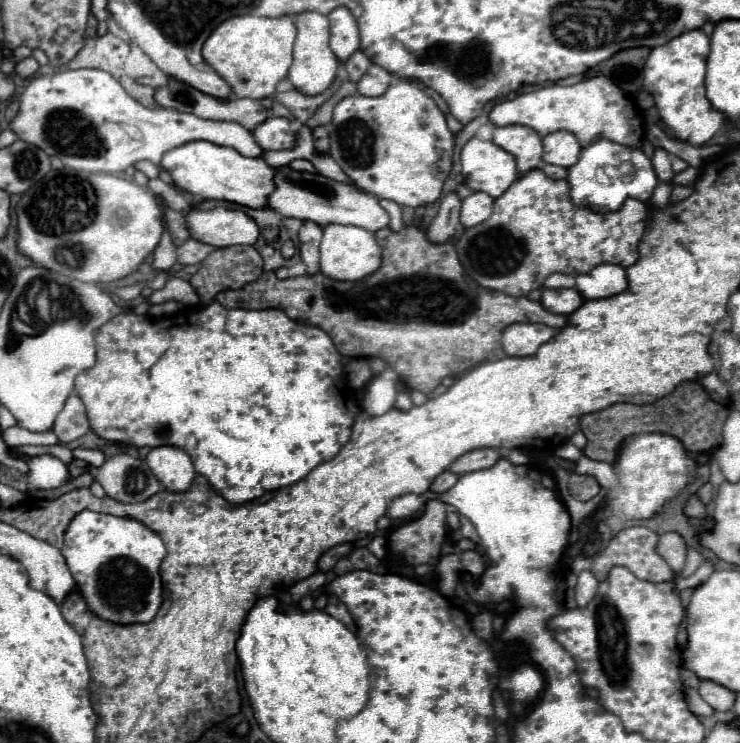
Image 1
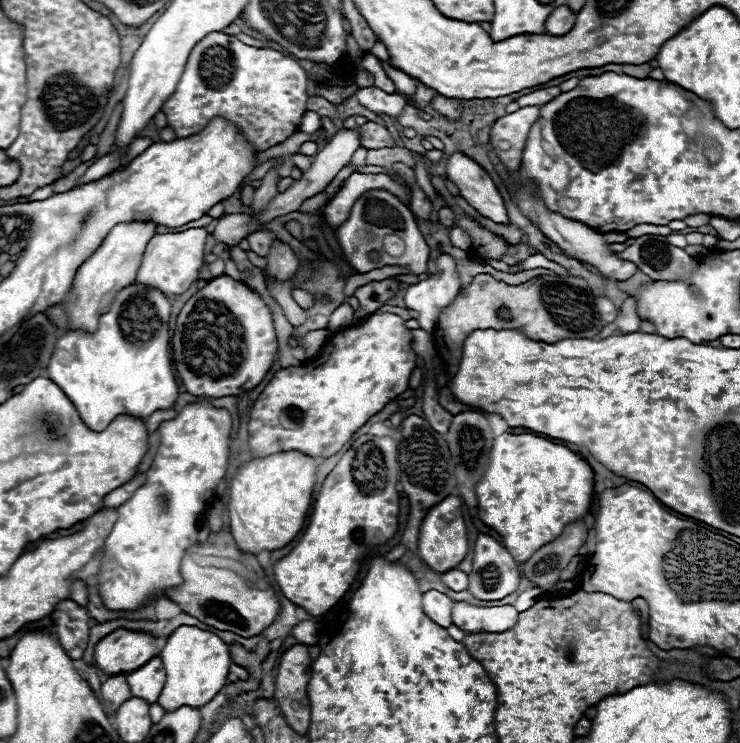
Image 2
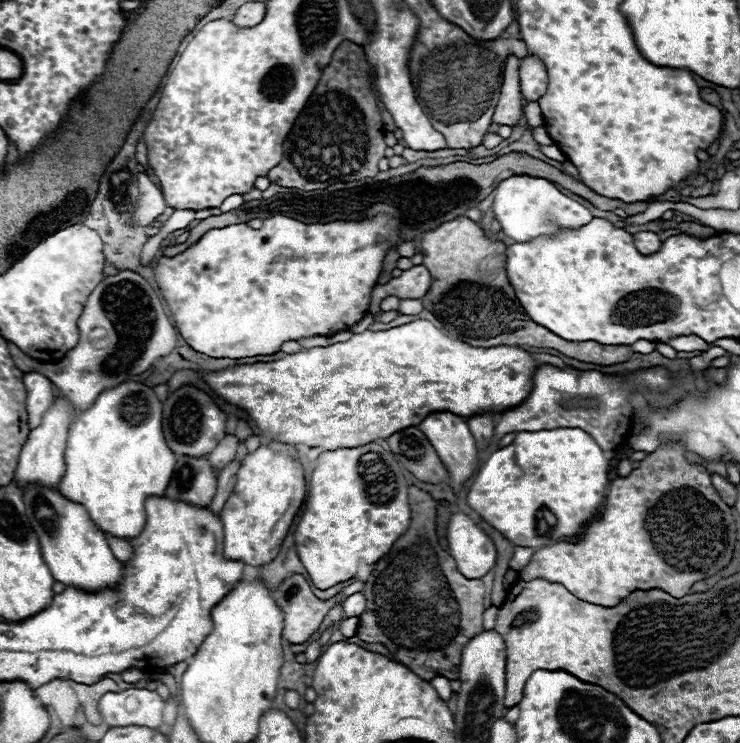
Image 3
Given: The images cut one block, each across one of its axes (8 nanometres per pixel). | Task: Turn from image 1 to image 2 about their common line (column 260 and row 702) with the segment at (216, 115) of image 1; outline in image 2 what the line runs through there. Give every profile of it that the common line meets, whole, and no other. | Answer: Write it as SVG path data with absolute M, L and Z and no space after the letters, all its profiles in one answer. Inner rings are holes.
M114 674L102 684L102 700L112 714L120 708L124 700L128 700L128 696L132 696L132 692L126 682L126 674Z

